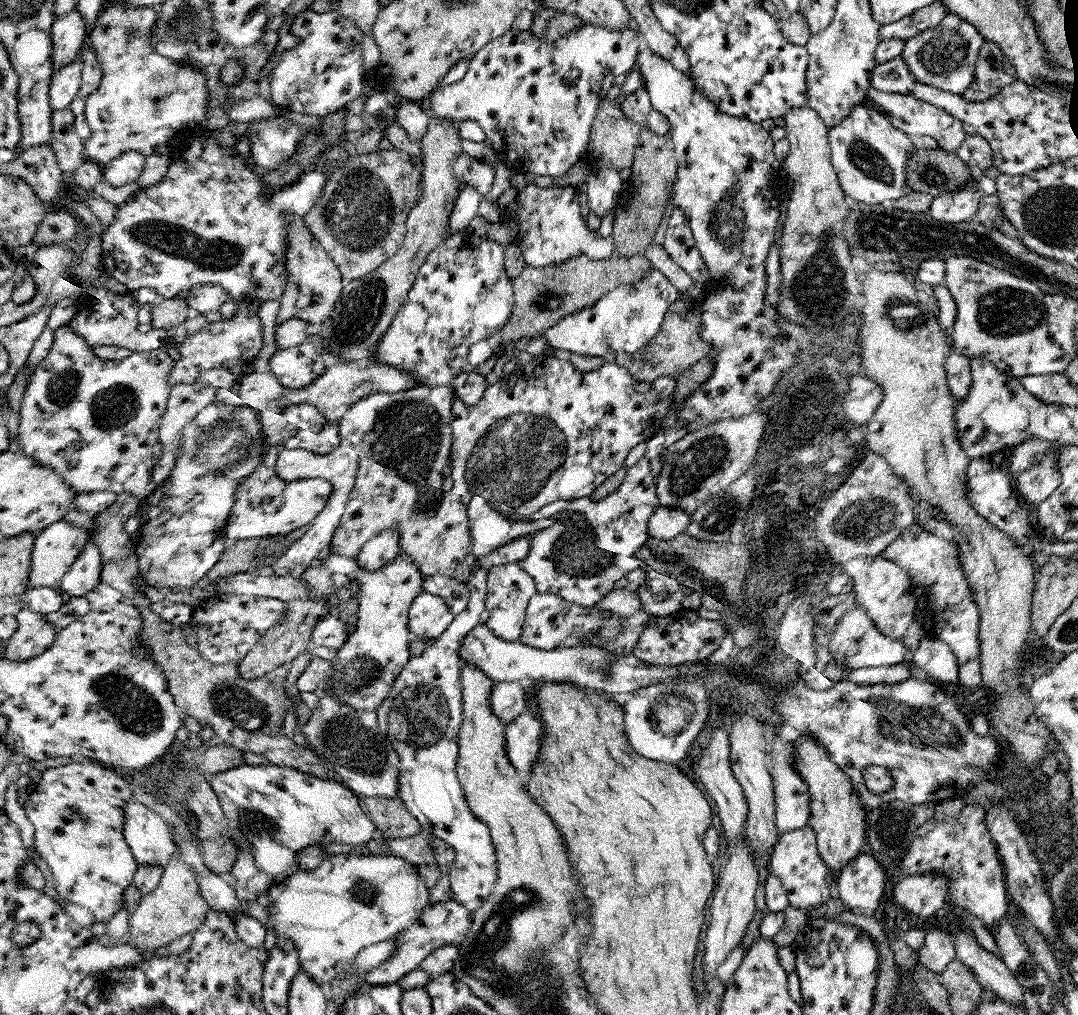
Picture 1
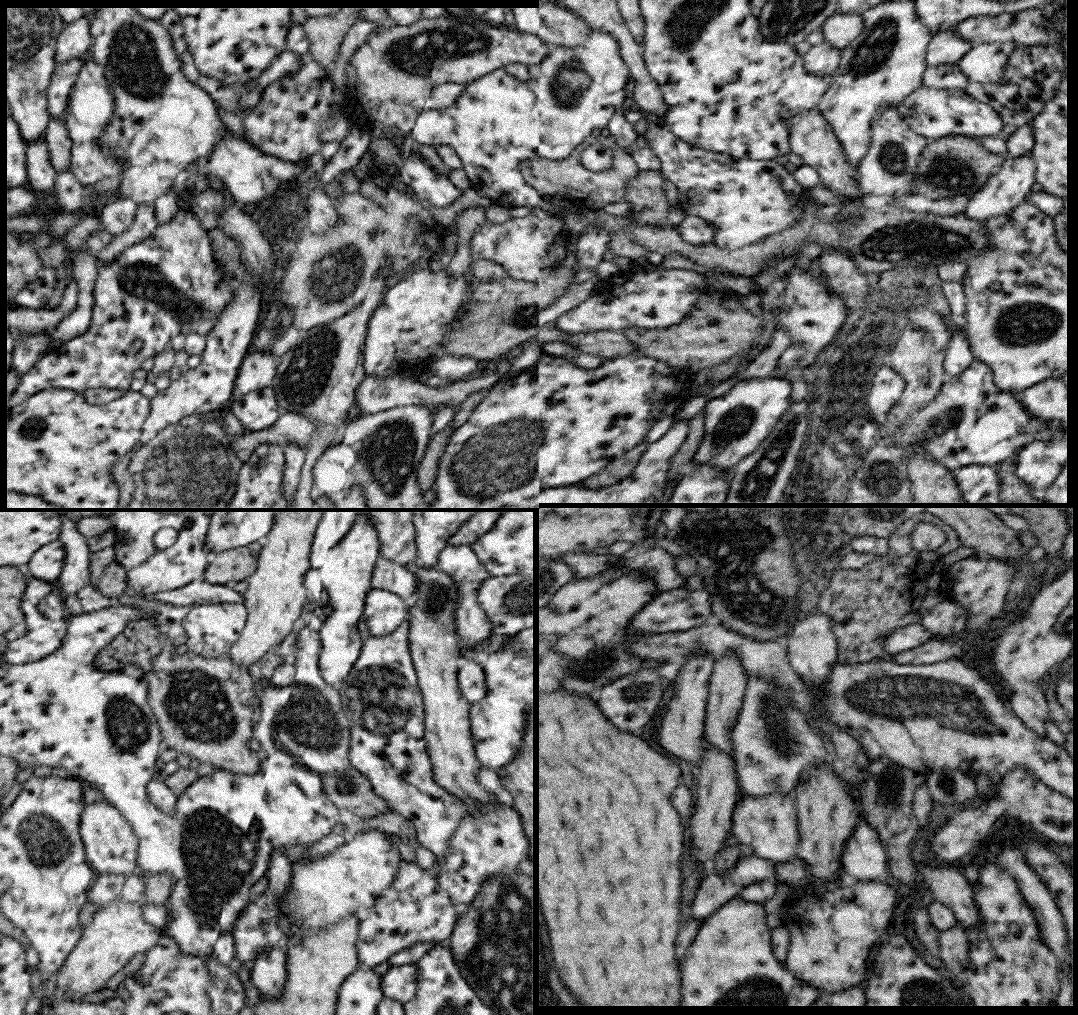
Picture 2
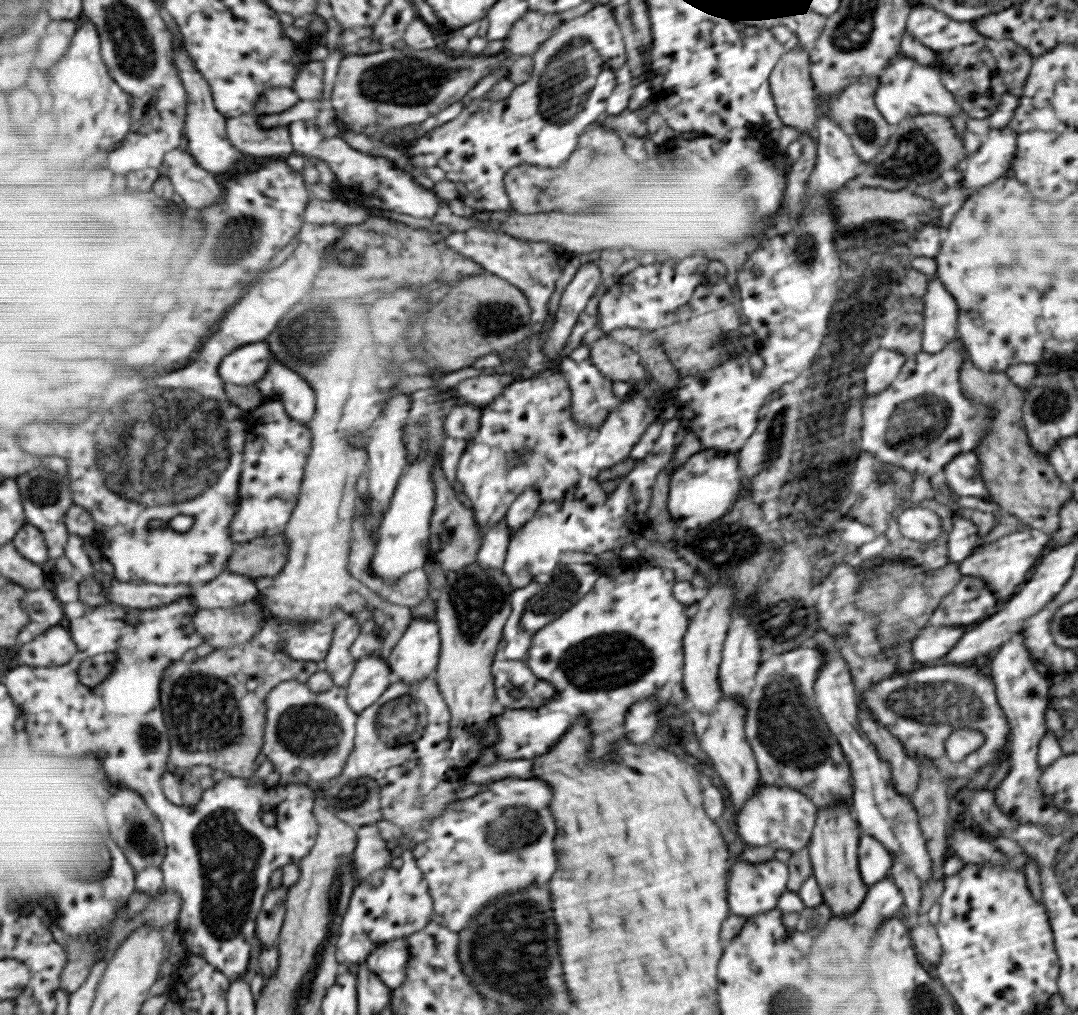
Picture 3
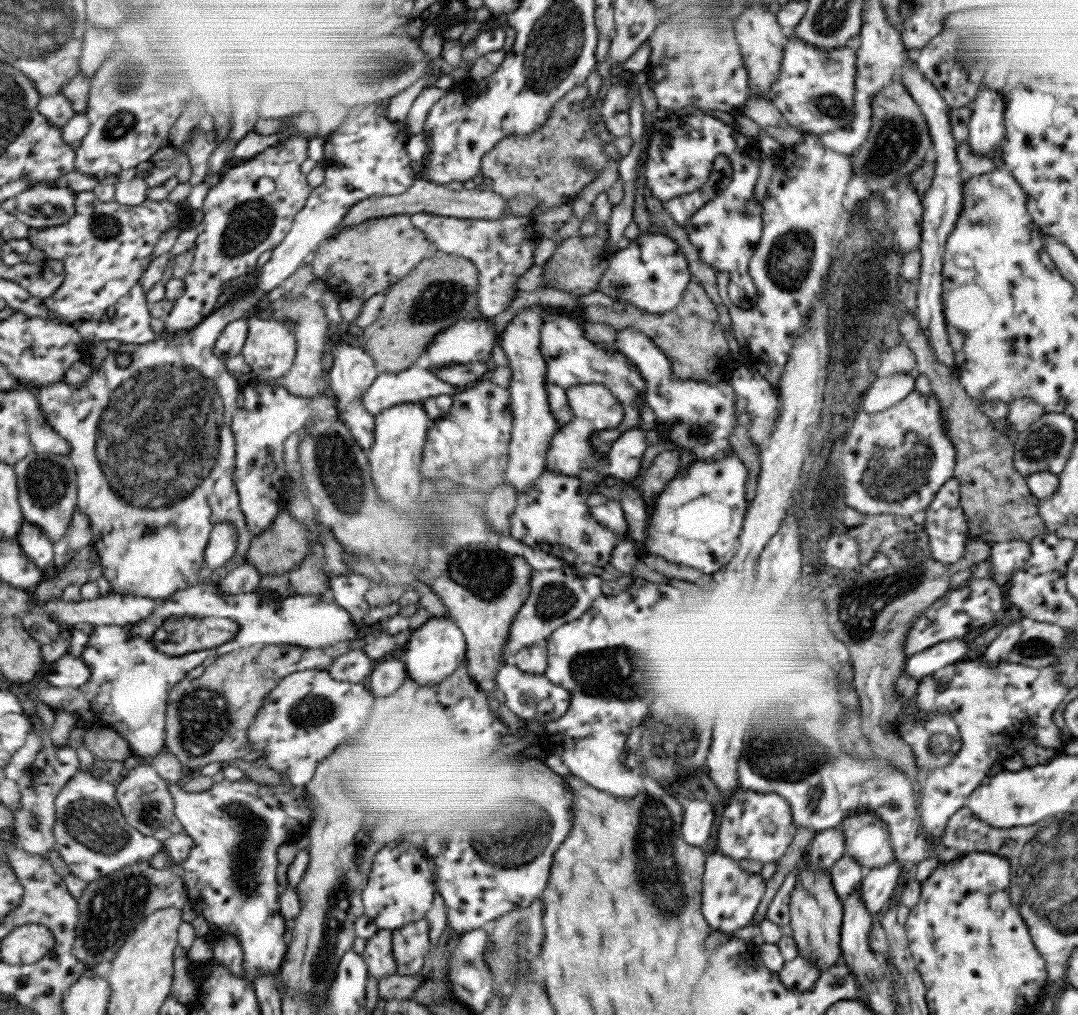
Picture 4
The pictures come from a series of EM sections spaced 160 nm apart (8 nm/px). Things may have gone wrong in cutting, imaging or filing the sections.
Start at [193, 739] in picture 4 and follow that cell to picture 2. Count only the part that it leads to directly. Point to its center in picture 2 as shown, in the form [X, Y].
[205, 707]

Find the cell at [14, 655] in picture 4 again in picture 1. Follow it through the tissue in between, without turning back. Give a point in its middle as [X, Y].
[0, 579]

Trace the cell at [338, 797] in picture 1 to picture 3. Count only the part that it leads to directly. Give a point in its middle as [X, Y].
[223, 859]

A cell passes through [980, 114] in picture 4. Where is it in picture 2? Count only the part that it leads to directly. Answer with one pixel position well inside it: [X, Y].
[1009, 187]

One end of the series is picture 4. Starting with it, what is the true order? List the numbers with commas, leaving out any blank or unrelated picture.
4, 3, 2, 1

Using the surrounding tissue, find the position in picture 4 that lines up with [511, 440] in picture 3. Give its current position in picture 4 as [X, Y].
[488, 423]

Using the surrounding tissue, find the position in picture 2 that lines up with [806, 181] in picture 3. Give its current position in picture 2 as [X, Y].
[819, 201]

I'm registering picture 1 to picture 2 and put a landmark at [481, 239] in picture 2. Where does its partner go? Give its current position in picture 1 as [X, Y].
[494, 215]

